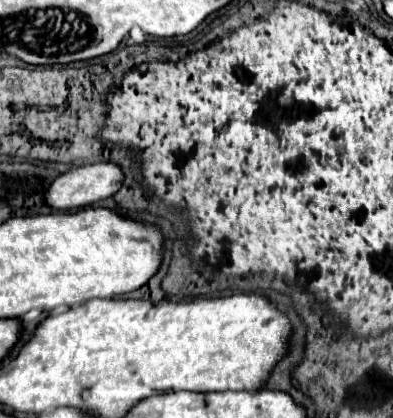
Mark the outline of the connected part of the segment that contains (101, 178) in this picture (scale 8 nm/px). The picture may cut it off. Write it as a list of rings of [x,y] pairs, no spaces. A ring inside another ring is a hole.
[[[97,162],[61,174],[49,188],[45,202],[53,208],[85,208],[113,196],[125,176],[115,162]]]

